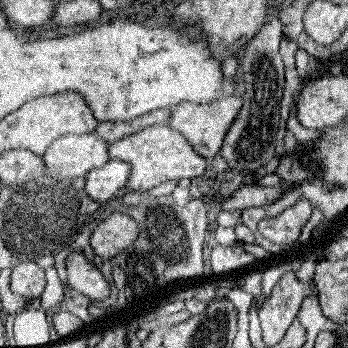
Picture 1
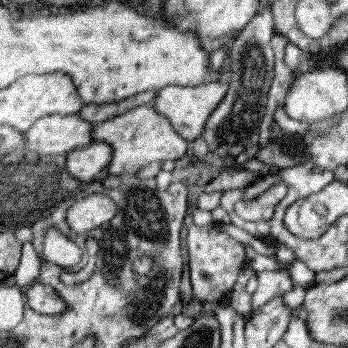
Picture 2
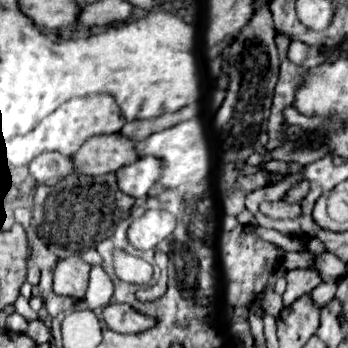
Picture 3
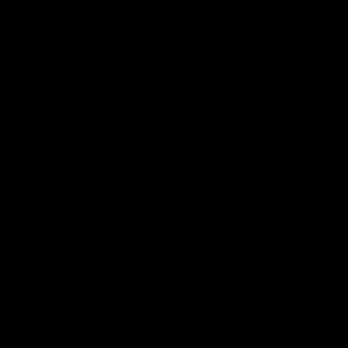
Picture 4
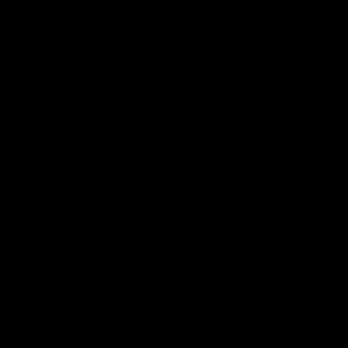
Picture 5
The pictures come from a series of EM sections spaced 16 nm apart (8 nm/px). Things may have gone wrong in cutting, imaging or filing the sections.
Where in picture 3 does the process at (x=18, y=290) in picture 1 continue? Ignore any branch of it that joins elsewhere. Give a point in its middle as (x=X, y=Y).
(x=72, y=274)

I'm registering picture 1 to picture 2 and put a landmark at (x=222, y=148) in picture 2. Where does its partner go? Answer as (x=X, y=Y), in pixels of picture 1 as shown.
(x=241, y=165)

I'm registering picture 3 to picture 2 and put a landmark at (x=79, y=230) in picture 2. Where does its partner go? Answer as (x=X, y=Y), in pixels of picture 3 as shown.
(x=144, y=246)

